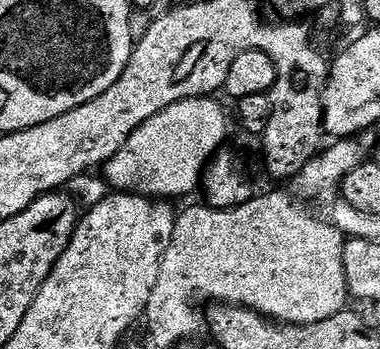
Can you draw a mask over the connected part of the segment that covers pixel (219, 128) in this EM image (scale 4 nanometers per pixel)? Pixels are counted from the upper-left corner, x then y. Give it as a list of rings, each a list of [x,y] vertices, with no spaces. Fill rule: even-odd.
[[[201,98],[198,100],[183,100],[174,102],[174,106],[166,106],[154,118],[150,118],[130,138],[126,138],[126,146],[114,154],[108,163],[103,165],[102,176],[107,181],[109,189],[120,194],[139,194],[149,198],[172,198],[168,196],[188,196],[199,189],[205,168],[214,156],[225,147],[228,140],[228,116],[216,98]]]

